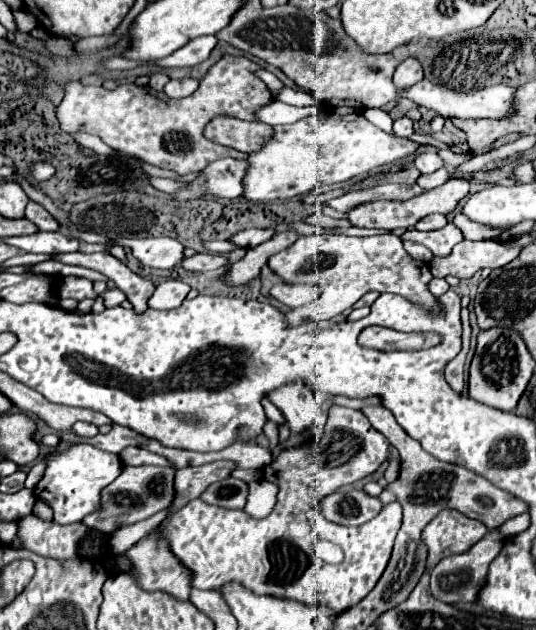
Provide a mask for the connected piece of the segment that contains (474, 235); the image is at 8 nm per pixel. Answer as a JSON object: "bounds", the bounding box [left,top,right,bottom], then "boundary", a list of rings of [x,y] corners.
{"bounds":[454,213,503,241],"boundary":[[[460,213],[454,215],[454,225],[458,225],[462,229],[465,239],[473,241],[492,239],[492,237],[497,237],[503,232],[500,229],[490,229],[486,225],[468,221],[468,219],[460,219]]]}

